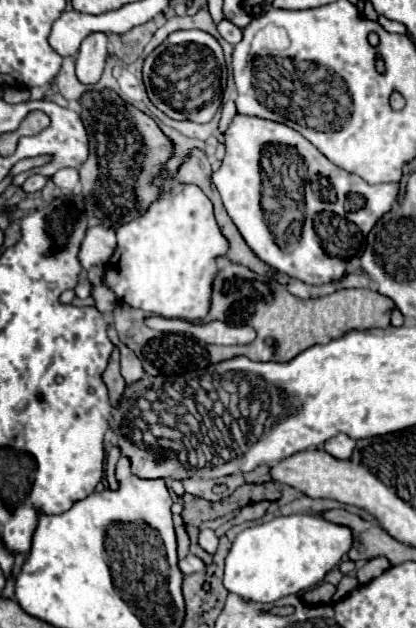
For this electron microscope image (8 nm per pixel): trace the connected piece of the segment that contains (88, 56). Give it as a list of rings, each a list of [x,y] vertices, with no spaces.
[[[91,33],[83,39],[77,53],[77,77],[81,83],[93,85],[101,79],[103,65],[107,57],[107,35]]]

